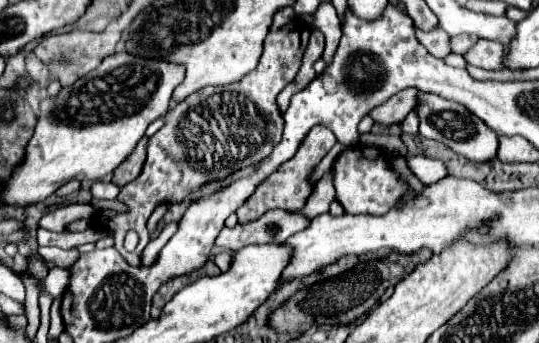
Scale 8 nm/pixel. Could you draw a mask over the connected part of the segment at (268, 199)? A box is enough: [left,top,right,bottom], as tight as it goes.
[236,126,336,222]

